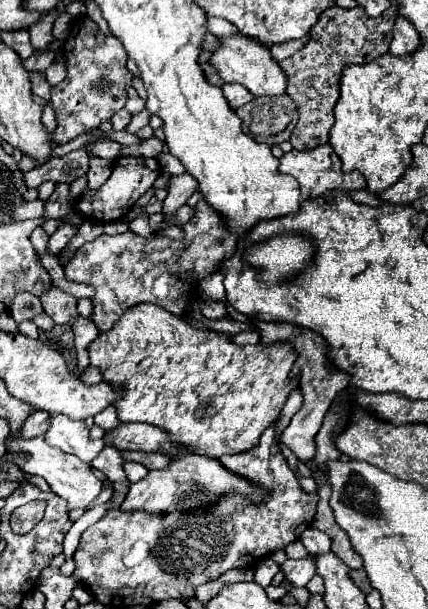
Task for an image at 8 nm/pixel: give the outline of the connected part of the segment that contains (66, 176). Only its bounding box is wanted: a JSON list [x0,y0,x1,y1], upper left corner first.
[23,146,89,188]

